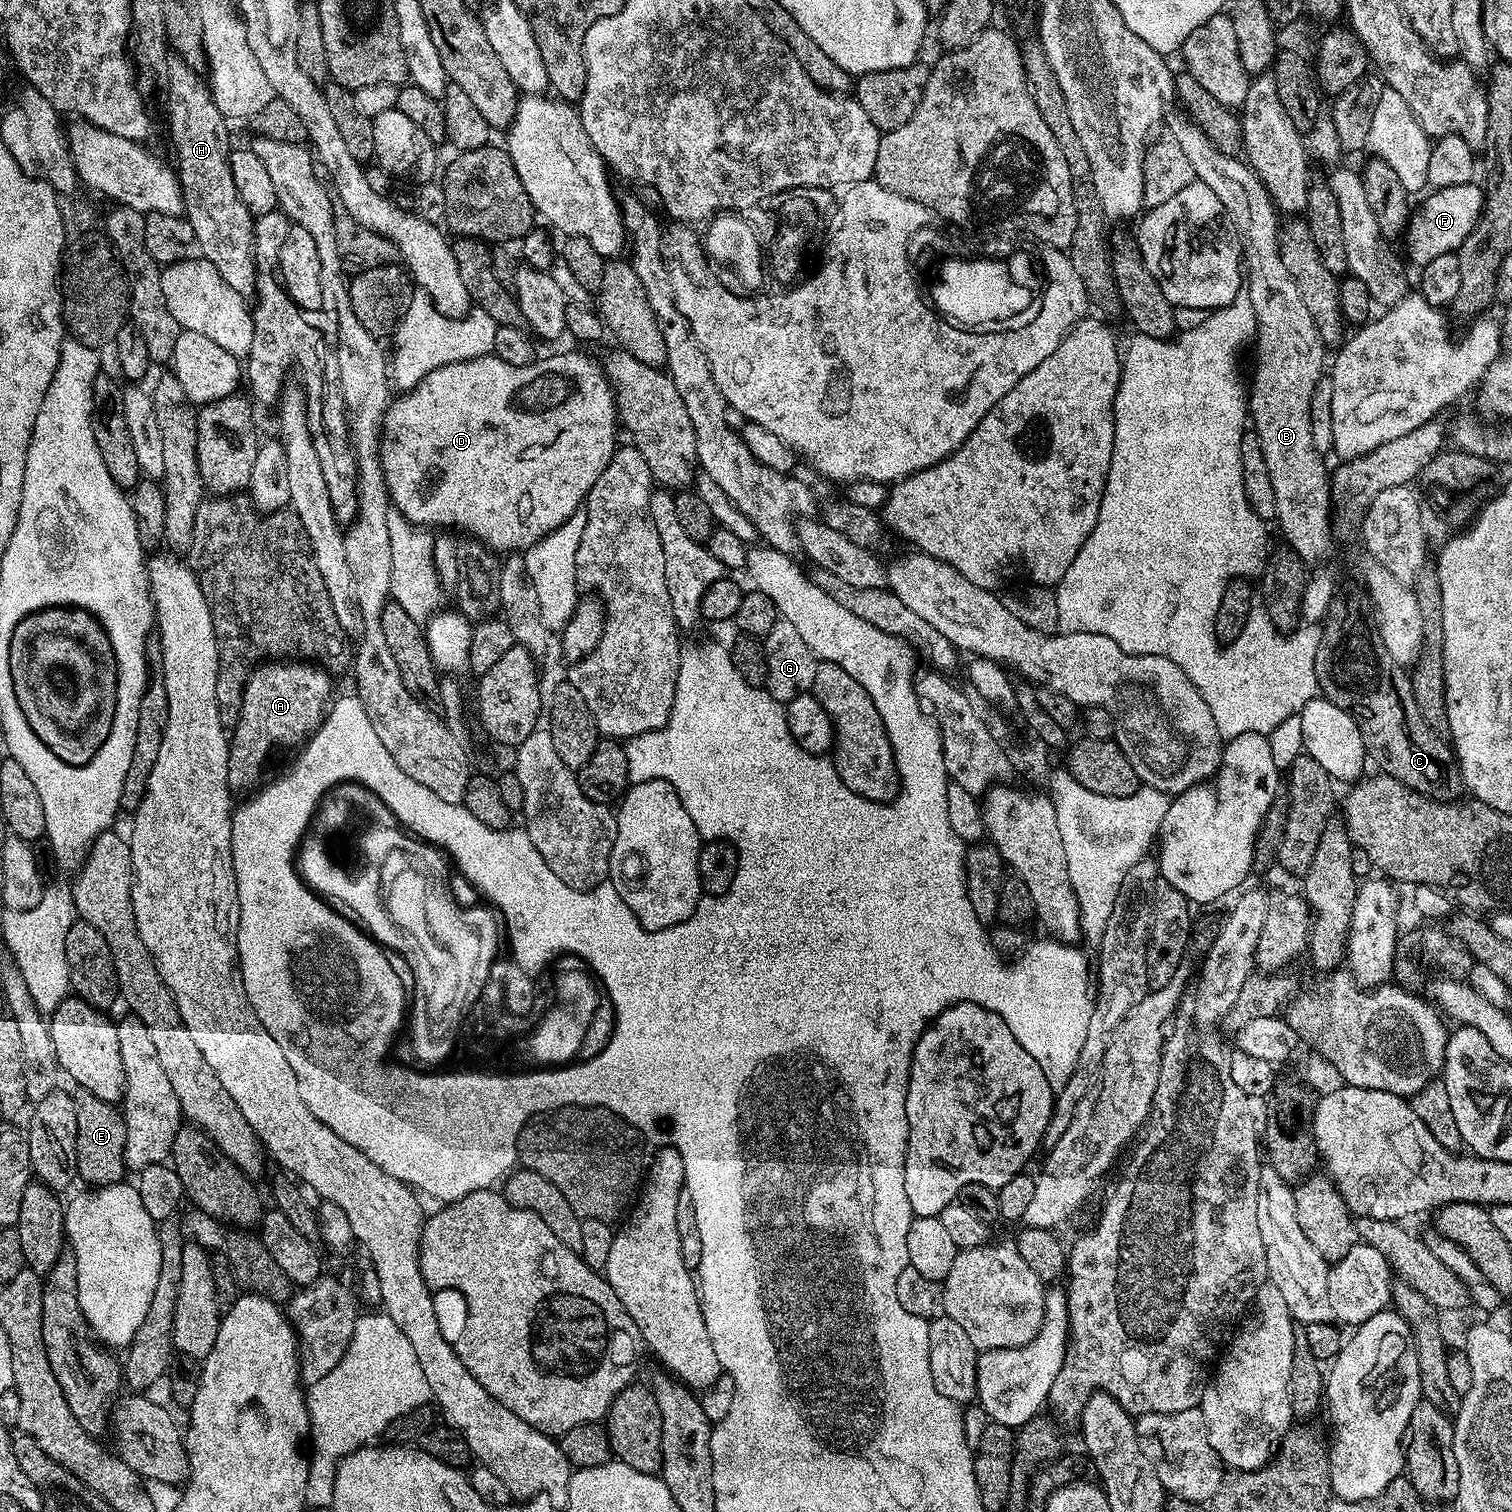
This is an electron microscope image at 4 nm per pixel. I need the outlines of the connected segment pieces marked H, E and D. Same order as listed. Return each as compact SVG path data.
M179 58L167 61L168 68L168 132L172 135L172 144L176 147L175 171L180 181L180 193L184 196L184 212L194 230L194 244L199 255L208 263L209 268L218 270L222 279L238 290L246 298L256 295L256 238L253 232L254 218L246 210L246 202L238 198L238 189L234 186L234 174L230 174L230 143L228 144L229 121L218 110L212 97L209 83L197 69L192 68Z
M83 1090L77 1091L74 1096L76 1102L76 1117L78 1118L78 1134L76 1135L76 1175L81 1181L85 1180L85 1185L95 1186L96 1188L105 1188L111 1184L121 1183L125 1179L126 1165L124 1162L124 1151L126 1150L126 1122L124 1121L123 1111L117 1105L107 1104L102 1102L102 1098L94 1098L94 1094L85 1092Z
M560 352L557 356L546 357L545 360L544 357L537 359L536 363L530 366L510 366L510 362L502 362L502 358L498 358L494 354L489 354L487 356L479 356L473 360L454 362L450 366L442 366L438 370L426 374L426 378L422 378L422 382L418 382L418 386L407 389L403 394L400 394L397 400L395 397L389 403L388 411L384 414L384 426L380 433L380 469L384 475L384 485L388 488L388 499L391 507L404 515L410 523L419 525L423 529L455 530L457 533L467 534L471 539L478 540L482 544L487 544L489 548L495 550L497 553L520 554L527 549L533 548L542 537L553 532L558 526L562 526L562 522L569 520L576 512L581 511L582 505L588 499L588 491L594 486L594 482L598 482L598 474L602 474L602 470L606 470L610 458L616 453L618 447L616 428L618 432L616 397L612 391L612 385L609 384L608 378L604 374L603 367L597 361L595 364L590 357L583 356L580 352Z

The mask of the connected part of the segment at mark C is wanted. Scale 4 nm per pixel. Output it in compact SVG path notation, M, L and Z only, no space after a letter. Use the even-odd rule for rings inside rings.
M1357 586L1349 592L1341 591L1328 607L1328 614L1323 621L1321 645L1318 646L1316 670L1317 680L1323 699L1334 702L1334 706L1351 711L1354 722L1362 734L1365 753L1377 764L1379 771L1386 776L1398 778L1406 786L1410 786L1418 794L1428 796L1432 800L1452 802L1462 792L1460 766L1456 763L1456 754L1451 743L1441 733L1434 731L1418 714L1418 706L1414 702L1414 690L1409 673L1394 658L1390 658L1390 650L1380 637L1378 621L1374 615L1372 600L1363 587Z

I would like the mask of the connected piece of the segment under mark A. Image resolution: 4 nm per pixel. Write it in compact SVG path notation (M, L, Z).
M299 658L273 660L252 669L244 683L240 717L231 729L228 745L228 785L233 793L255 789L261 783L260 775L268 759L279 748L296 750L312 739L334 700L331 679L319 664Z

